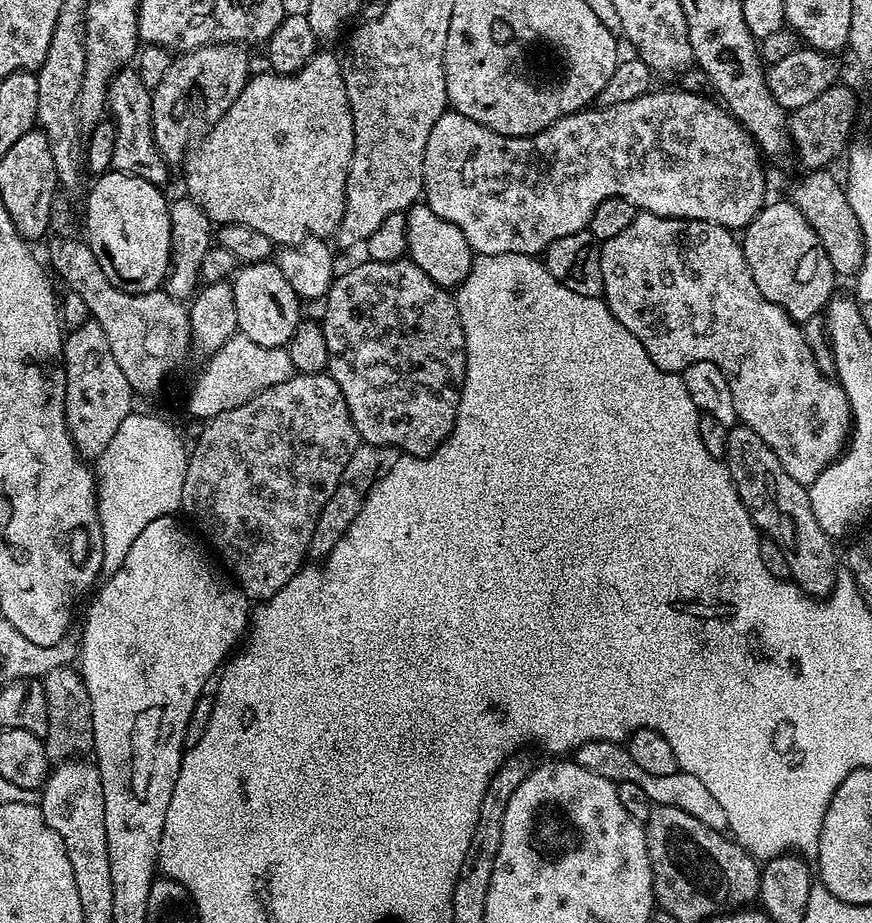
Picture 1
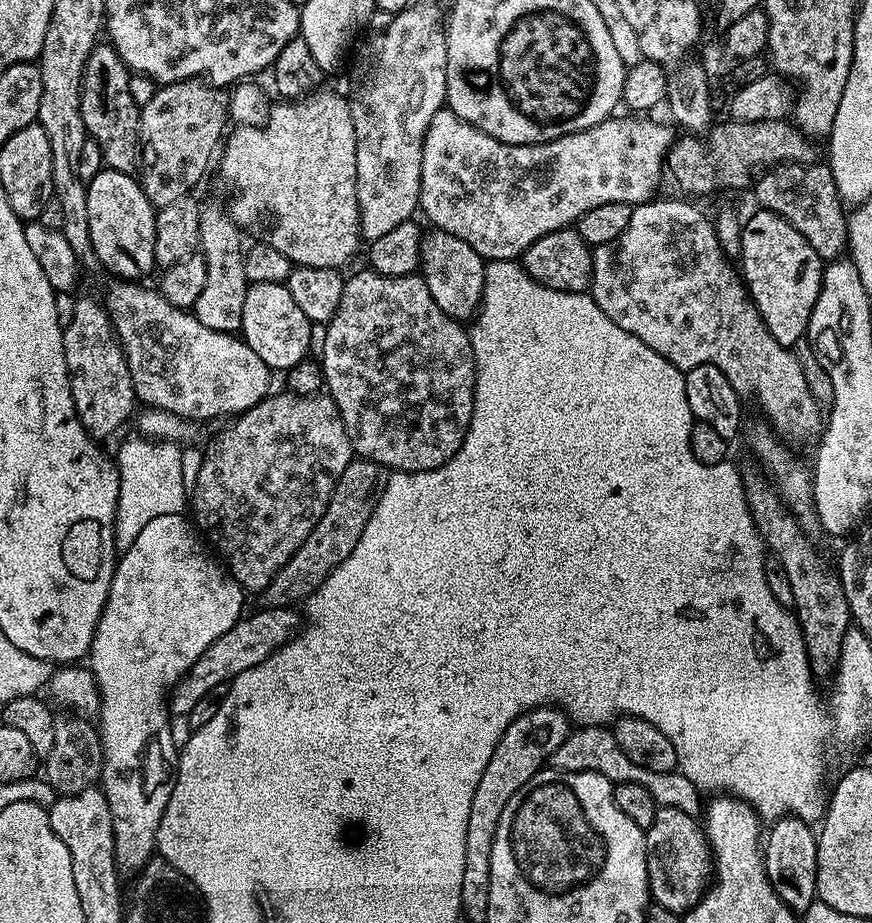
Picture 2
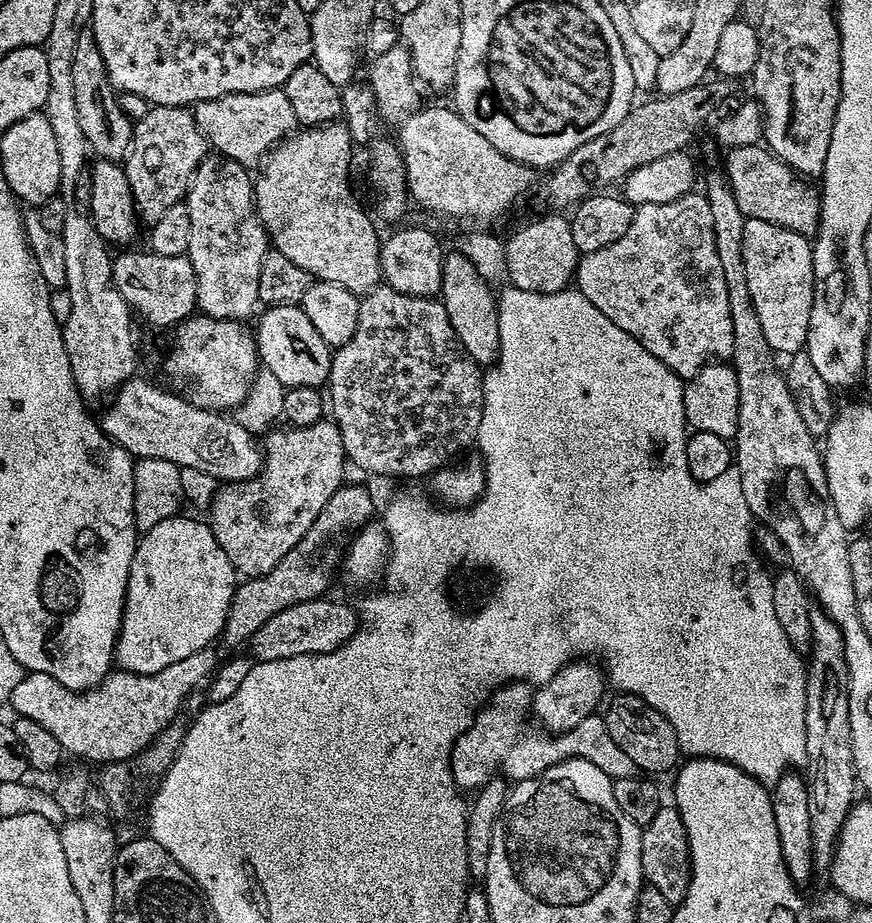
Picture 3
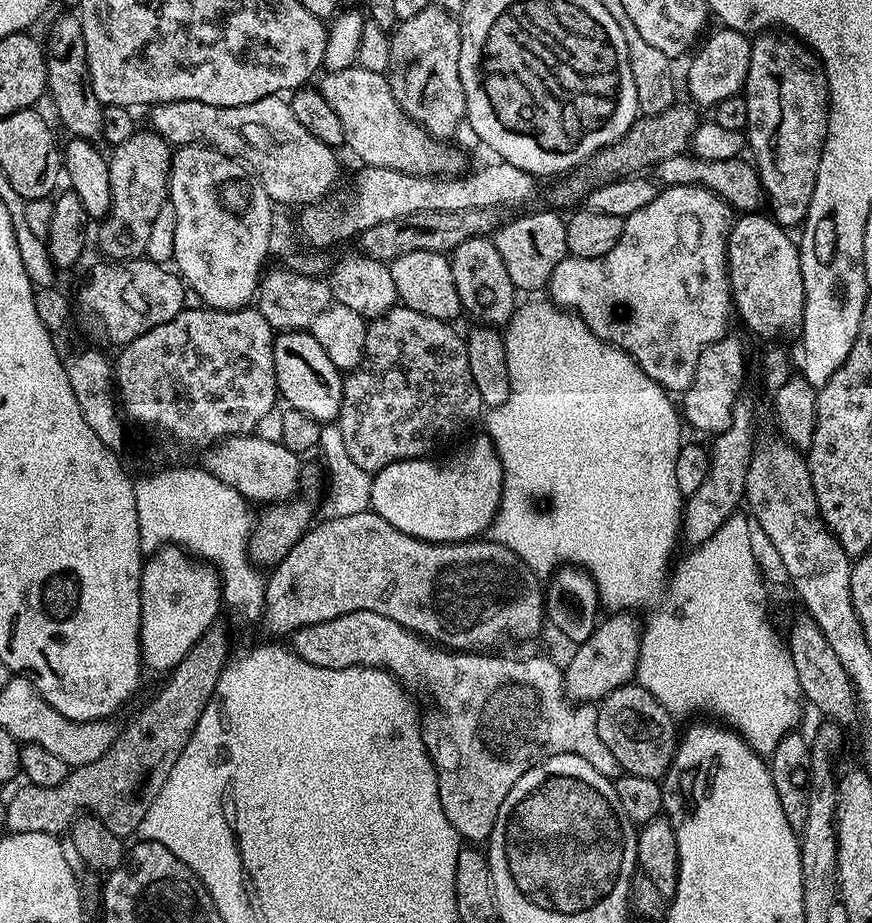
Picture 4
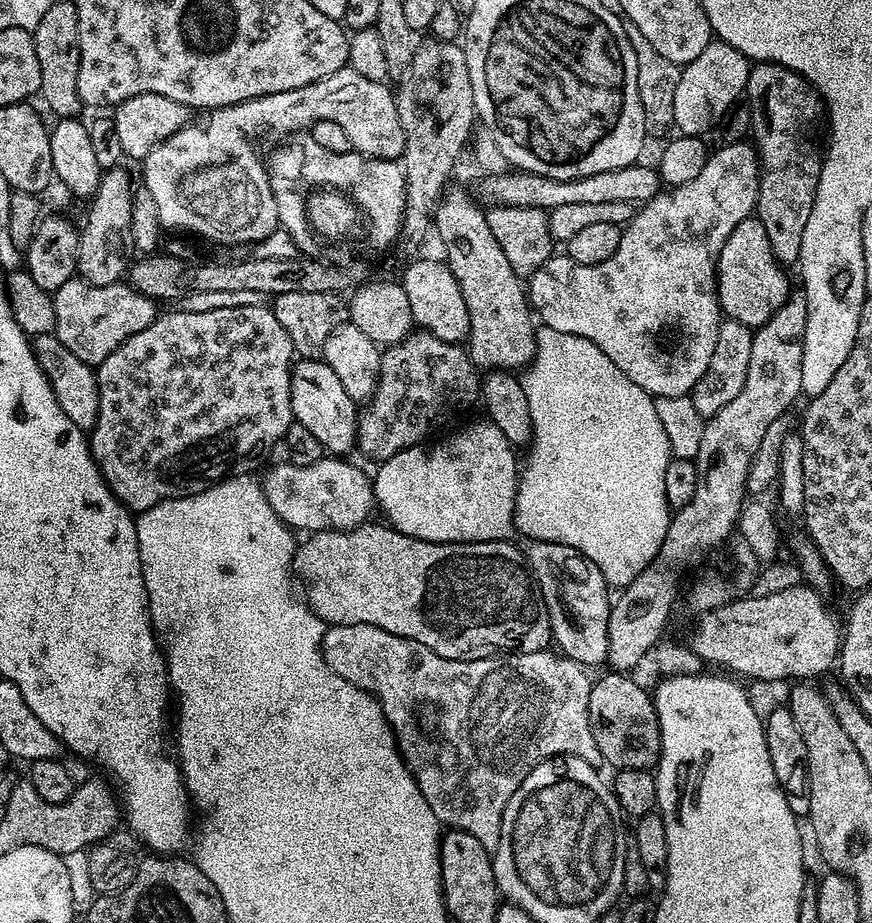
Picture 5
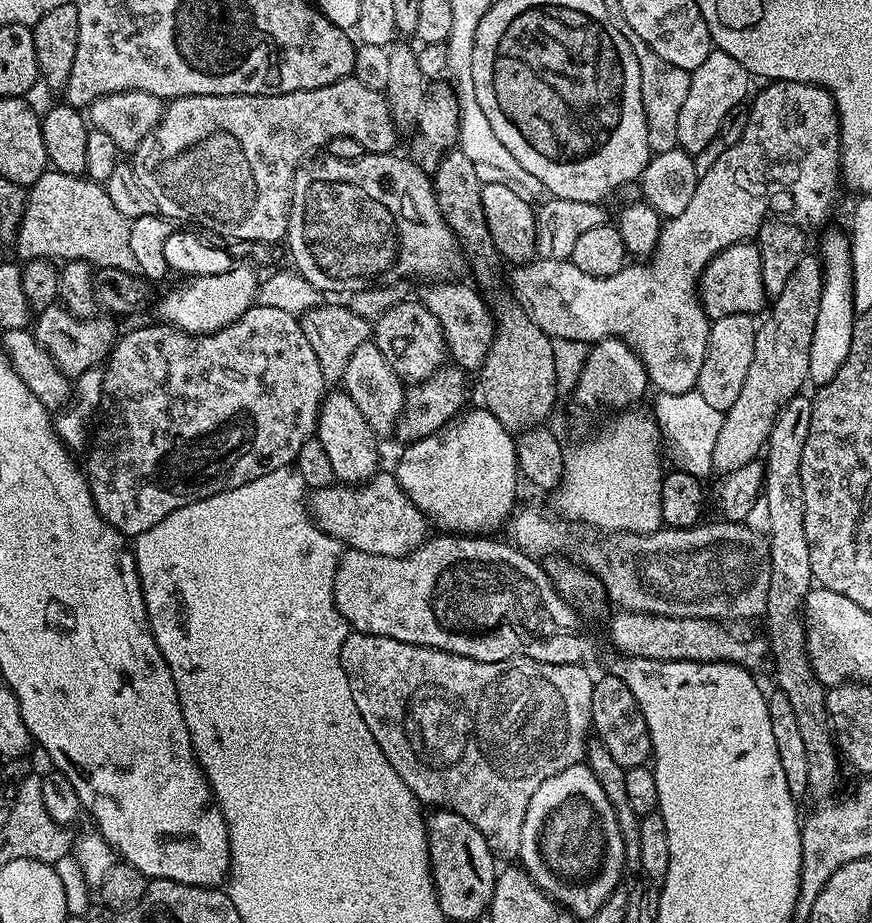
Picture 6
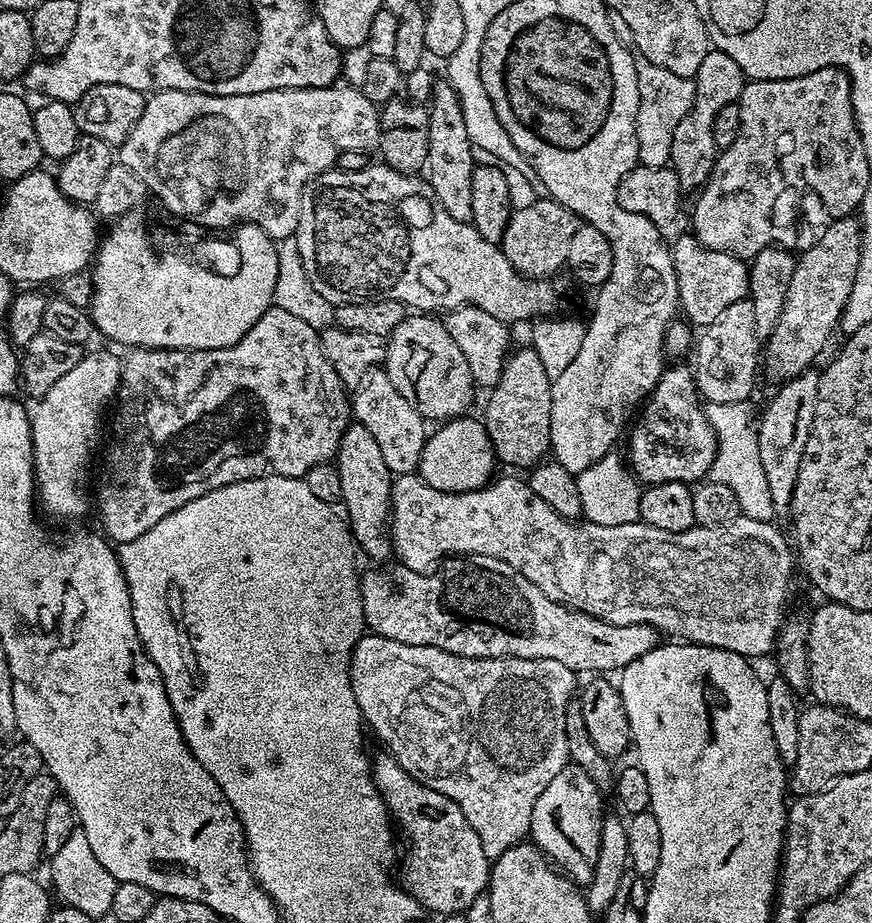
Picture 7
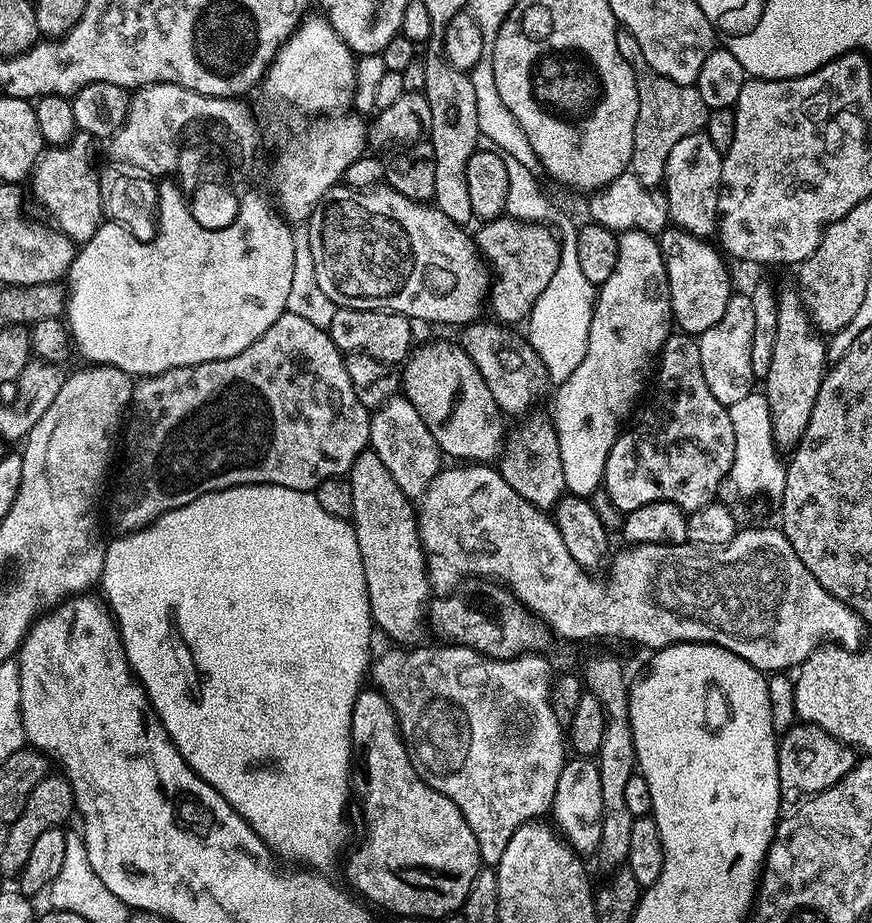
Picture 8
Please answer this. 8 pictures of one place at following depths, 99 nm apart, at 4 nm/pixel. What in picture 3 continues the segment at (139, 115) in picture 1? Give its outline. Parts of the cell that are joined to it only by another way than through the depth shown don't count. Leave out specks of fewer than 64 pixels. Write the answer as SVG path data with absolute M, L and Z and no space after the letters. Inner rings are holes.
M85 30L78 34L78 46L74 46L72 74L78 126L82 126L82 134L89 149L101 160L123 161L132 141L133 121L128 120L118 106L116 101L118 93L106 74L106 62L102 62L102 50L98 50L98 42L94 42L91 31Z

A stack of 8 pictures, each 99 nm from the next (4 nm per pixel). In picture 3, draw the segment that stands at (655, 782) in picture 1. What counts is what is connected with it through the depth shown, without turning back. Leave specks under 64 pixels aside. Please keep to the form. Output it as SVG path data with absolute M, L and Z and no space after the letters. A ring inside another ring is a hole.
M513 682L497 688L477 712L469 728L457 736L456 745L452 748L452 773L457 789L479 790L497 773L512 782L529 780L550 770L550 766L558 766L563 760L594 762L602 774L611 776L613 780L637 775L634 762L630 762L630 757L618 746L618 742L610 738L603 715L593 714L582 718L582 722L578 722L578 726L569 732L524 732L524 719L530 716L532 694L533 689L524 682ZM499 768L501 773L496 772Z

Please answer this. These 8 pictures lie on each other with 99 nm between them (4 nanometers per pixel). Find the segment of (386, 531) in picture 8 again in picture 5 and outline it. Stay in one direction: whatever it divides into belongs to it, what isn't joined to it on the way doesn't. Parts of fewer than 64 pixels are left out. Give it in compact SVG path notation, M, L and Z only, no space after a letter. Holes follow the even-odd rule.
M300 358L292 365L292 414L295 423L306 426L318 442L322 442L325 453L348 454L357 447L356 421L358 404L346 394L342 381L330 366L320 358Z

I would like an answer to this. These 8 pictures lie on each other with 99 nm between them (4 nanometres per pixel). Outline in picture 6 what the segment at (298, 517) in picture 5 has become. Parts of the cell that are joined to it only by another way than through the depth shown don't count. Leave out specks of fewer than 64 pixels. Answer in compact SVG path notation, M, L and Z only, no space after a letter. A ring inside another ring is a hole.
M377 471L371 480L355 486L334 482L325 488L315 489L306 500L312 523L339 540L345 549L354 552L406 556L419 548L429 539L430 521L412 504L395 475L384 471Z

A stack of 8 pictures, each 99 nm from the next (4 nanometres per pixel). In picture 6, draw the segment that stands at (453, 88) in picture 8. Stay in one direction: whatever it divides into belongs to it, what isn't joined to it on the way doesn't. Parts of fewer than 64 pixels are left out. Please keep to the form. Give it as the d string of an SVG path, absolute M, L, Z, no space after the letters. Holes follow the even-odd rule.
M449 150L442 158L442 162L438 162L431 181L438 202L438 210L446 226L450 226L450 230L456 235L456 242L461 249L467 255L468 252L472 255L473 278L471 279L484 289L494 287L499 282L500 276L496 273L497 250L492 244L490 230L486 226L486 214L482 214L482 194L480 193L482 179L480 180L479 174L481 175L478 165L470 162L470 158L466 158L464 152Z

